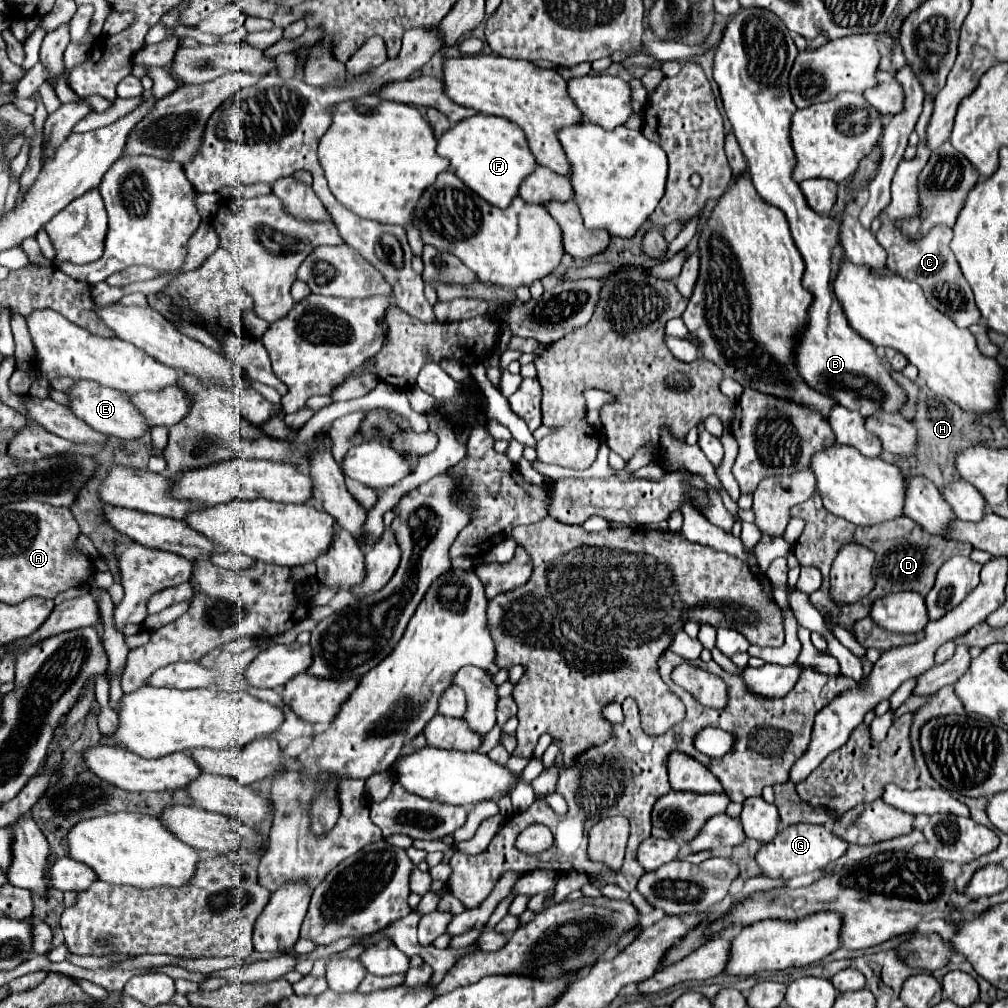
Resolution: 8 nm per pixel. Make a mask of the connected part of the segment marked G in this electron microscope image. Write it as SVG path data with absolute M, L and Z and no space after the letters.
M797 823L797 825L789 825L783 831L777 833L775 841L765 843L757 855L755 861L761 867L761 871L767 877L773 879L793 879L797 875L803 873L813 873L815 869L823 869L827 867L831 861L839 859L845 851L847 851L847 843L839 837L835 837L827 827L823 825L809 825L809 823Z

